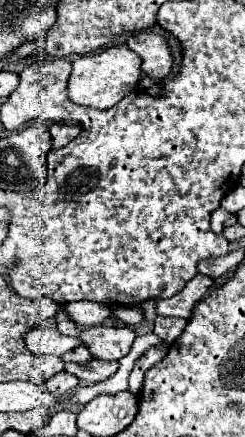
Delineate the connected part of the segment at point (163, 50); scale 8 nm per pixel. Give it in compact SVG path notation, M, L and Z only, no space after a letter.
M150 31L132 33L126 39L126 45L136 51L142 59L142 73L150 79L162 79L170 73L172 67L172 55L168 43Z

